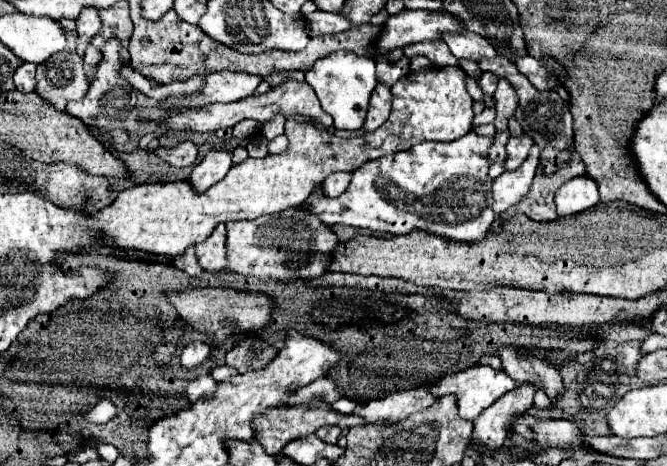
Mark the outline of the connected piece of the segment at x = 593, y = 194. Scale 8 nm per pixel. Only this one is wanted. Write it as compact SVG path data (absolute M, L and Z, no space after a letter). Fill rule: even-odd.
M579 175L579 177L573 177L571 181L567 181L557 191L557 197L555 197L559 217L581 213L589 207L595 207L597 203L599 203L597 183L587 175Z

